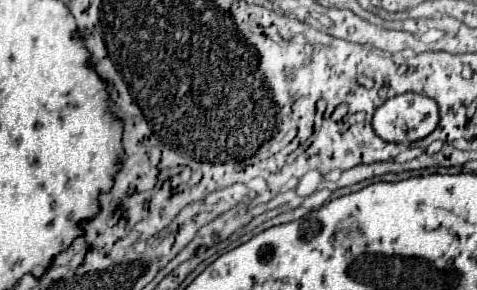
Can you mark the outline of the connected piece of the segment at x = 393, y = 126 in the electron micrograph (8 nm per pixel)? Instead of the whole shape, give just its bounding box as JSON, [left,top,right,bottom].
[373,94,439,142]

